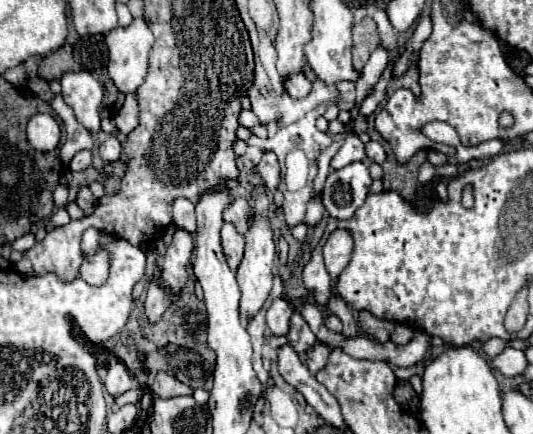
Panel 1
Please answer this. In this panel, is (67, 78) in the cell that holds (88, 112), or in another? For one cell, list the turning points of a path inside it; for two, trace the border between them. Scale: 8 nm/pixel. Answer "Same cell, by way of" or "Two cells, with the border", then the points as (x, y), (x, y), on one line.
Same cell, by way of (96, 89)

